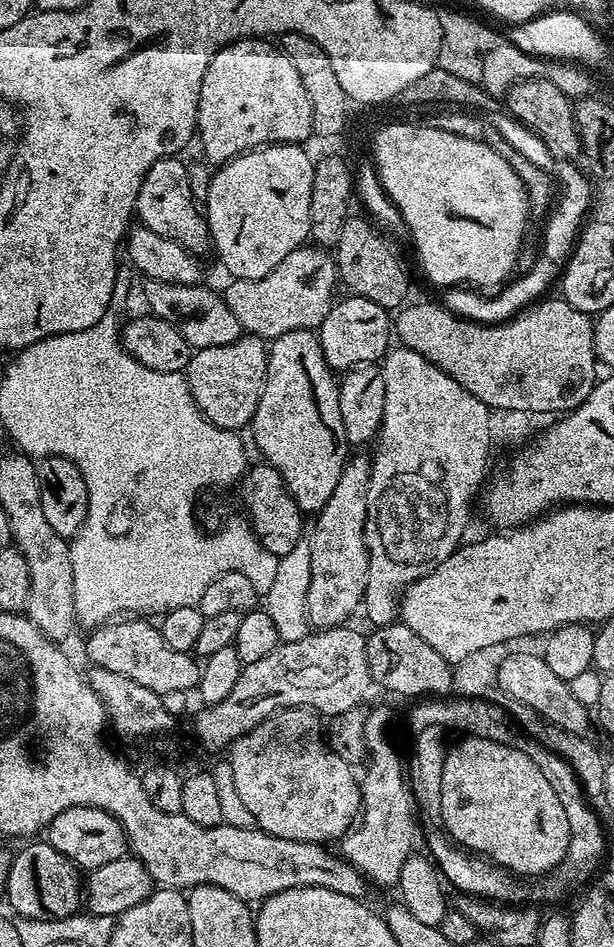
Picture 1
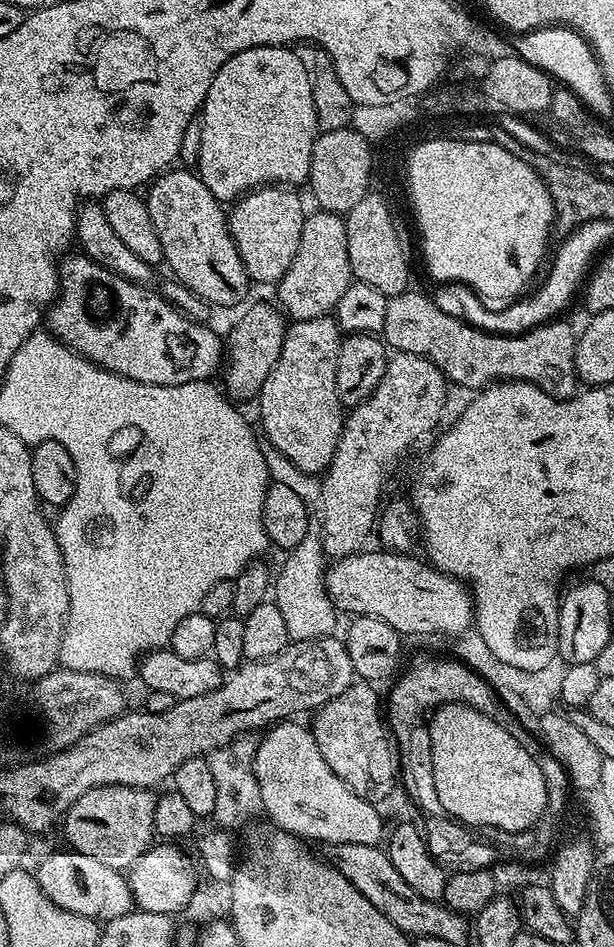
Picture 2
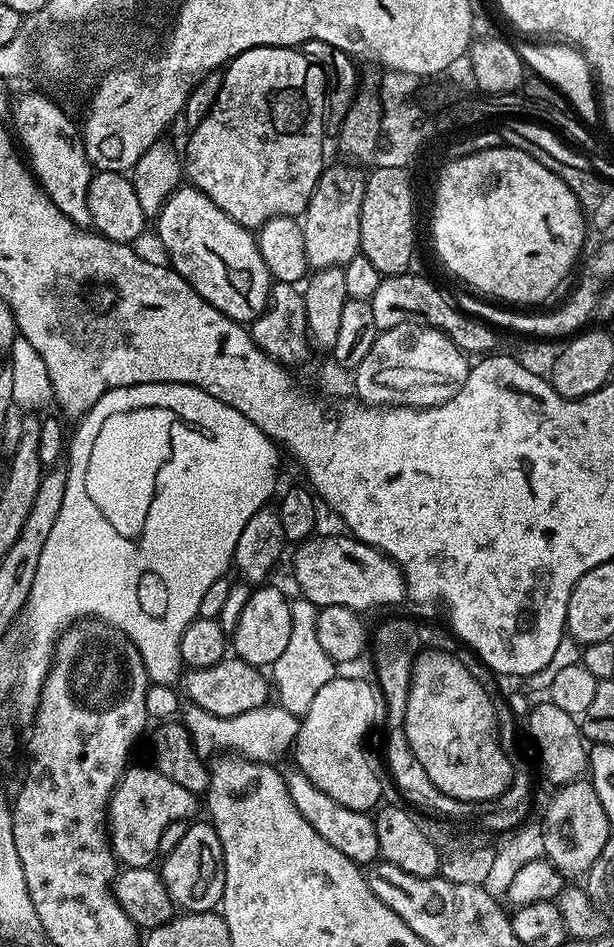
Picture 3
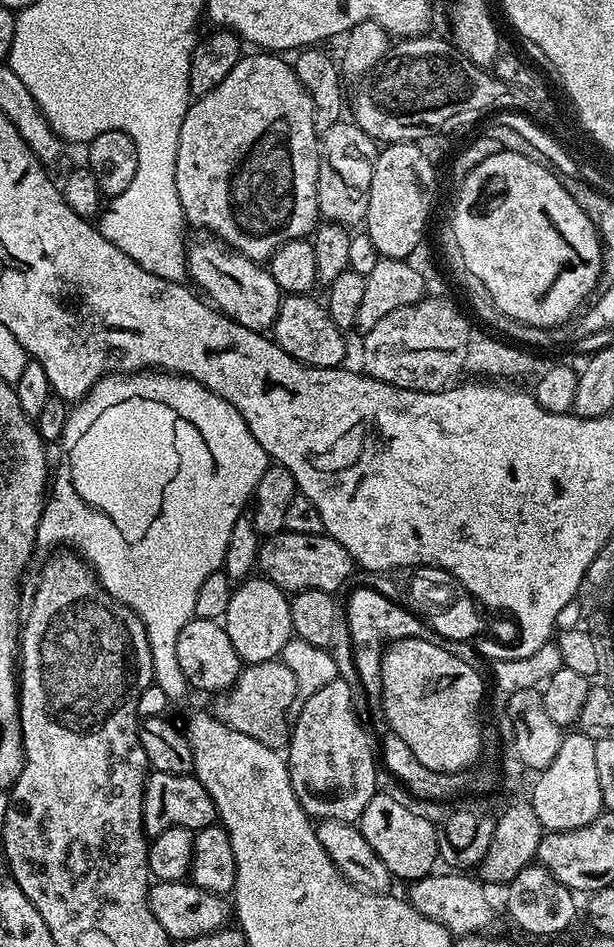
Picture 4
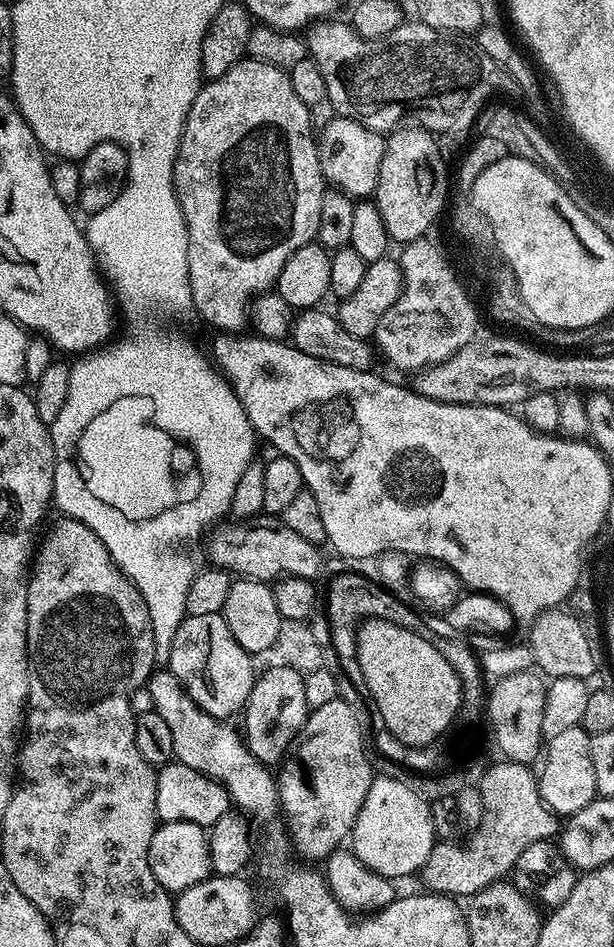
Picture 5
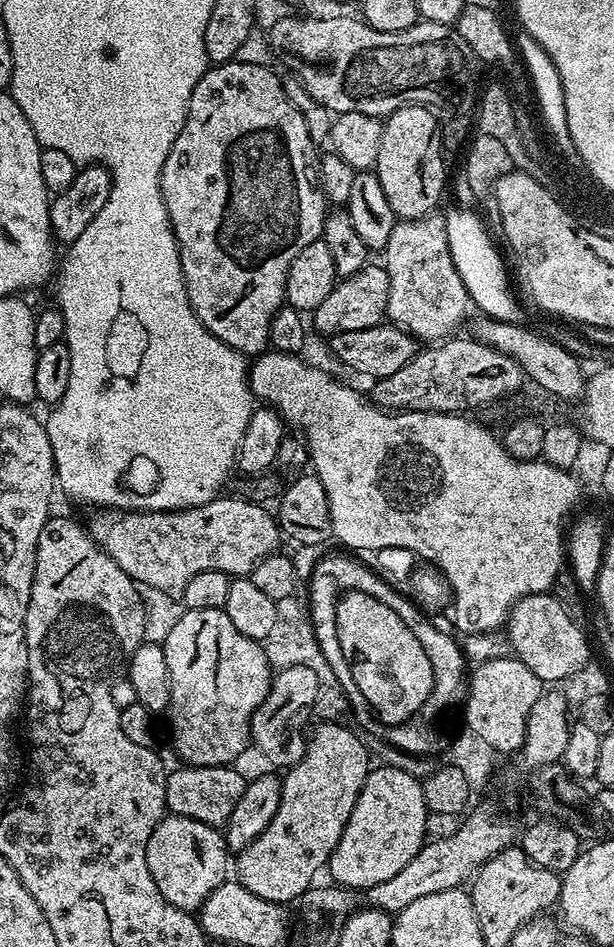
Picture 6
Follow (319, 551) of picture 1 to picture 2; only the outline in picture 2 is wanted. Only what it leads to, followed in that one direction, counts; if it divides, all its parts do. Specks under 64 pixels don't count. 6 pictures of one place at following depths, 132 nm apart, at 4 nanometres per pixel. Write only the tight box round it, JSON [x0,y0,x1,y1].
[318,352,449,557]

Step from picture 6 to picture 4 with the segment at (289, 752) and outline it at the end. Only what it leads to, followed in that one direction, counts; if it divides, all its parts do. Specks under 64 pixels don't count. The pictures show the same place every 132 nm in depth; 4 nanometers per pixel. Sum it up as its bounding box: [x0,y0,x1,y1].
[214,658,298,750]

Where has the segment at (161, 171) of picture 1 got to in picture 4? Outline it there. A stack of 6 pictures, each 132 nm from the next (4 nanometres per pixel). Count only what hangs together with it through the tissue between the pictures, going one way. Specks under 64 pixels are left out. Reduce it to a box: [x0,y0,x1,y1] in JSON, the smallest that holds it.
[186,234,282,333]

